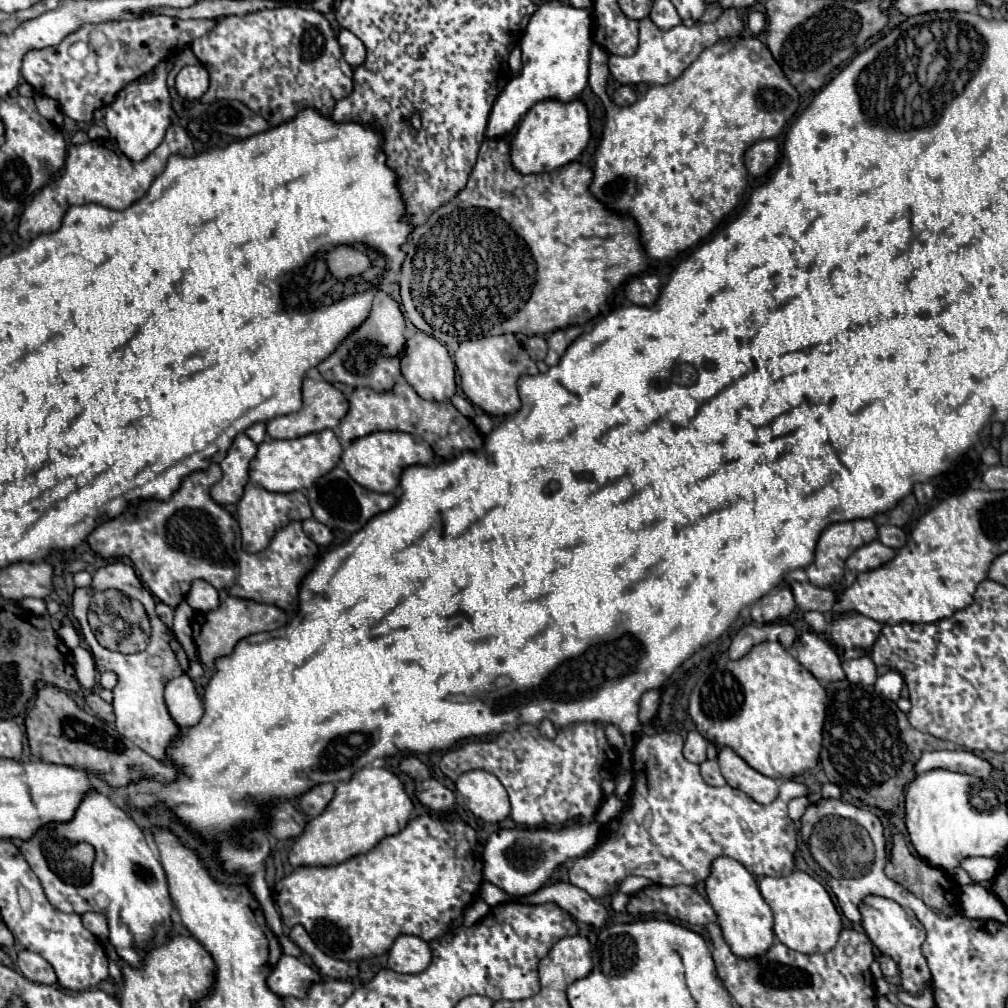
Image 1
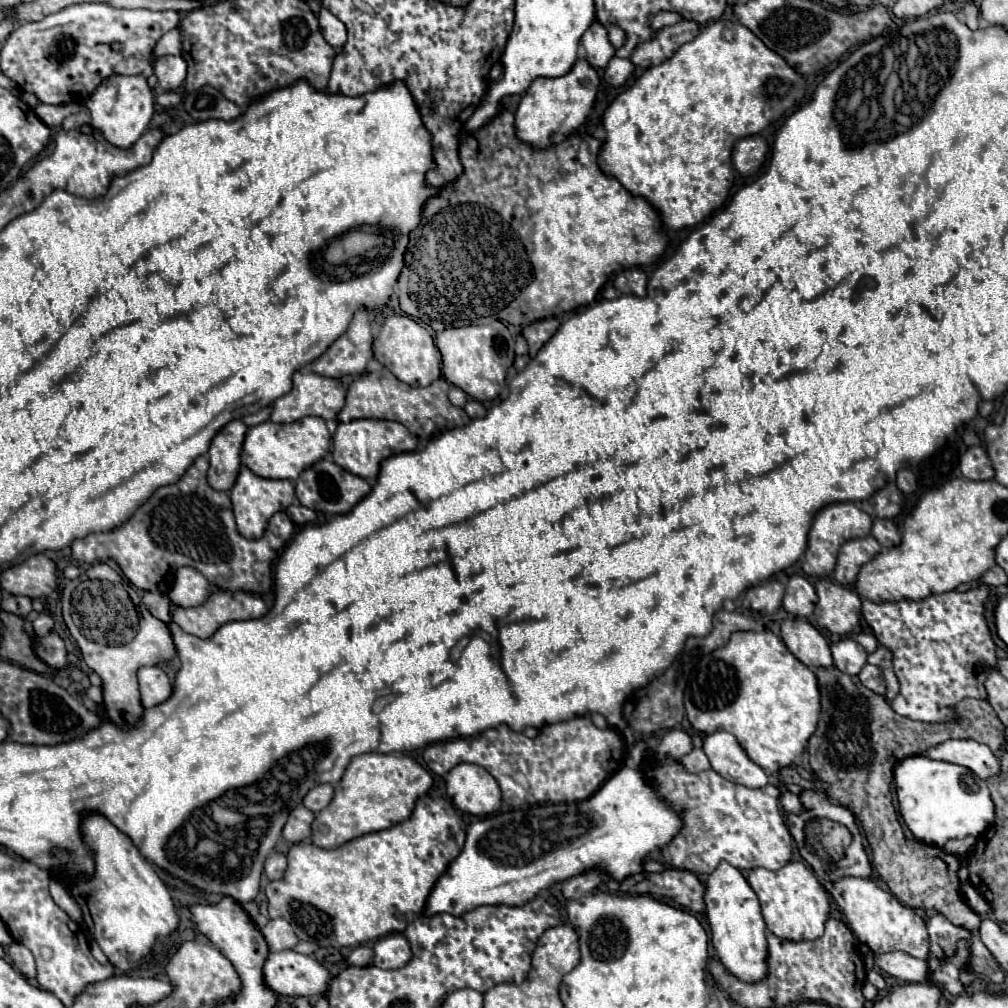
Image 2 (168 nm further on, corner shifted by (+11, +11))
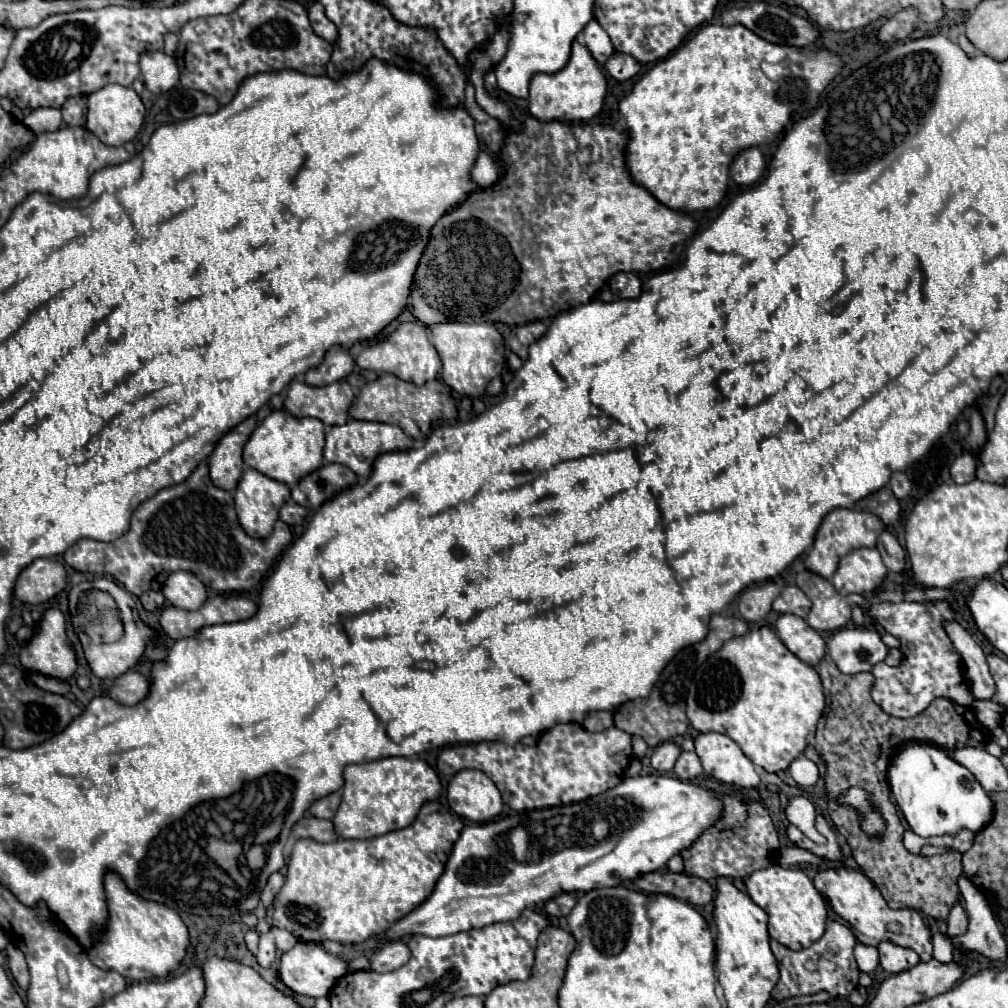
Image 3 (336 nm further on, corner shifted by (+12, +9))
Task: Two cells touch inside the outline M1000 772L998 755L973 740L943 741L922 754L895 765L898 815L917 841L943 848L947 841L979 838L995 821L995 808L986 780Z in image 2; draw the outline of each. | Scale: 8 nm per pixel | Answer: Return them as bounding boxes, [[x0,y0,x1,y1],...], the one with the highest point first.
[[921,738,1000,780],[895,754,995,848]]

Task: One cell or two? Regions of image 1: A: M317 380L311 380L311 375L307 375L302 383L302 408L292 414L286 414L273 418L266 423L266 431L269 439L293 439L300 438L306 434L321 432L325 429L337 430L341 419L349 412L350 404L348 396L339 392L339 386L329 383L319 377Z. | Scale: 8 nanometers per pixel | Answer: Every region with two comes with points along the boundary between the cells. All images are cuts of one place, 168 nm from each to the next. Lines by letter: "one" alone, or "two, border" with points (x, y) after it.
A: one

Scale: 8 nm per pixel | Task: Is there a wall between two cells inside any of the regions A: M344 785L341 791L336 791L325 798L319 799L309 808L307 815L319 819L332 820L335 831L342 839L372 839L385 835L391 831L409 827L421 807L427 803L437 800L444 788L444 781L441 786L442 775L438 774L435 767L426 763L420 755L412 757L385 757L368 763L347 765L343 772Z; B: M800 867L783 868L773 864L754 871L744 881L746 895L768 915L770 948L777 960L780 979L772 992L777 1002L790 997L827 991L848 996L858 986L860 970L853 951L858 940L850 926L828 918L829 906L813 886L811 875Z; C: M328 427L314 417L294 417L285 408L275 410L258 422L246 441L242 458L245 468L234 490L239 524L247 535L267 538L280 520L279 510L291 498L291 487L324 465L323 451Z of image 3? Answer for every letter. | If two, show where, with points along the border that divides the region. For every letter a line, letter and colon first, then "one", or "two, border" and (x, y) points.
A: two, border (341, 791), (340, 802), (332, 819)
B: two, border (828, 918), (820, 937), (805, 948), (792, 950), (774, 938), (771, 939)
C: two, border (245, 467), (255, 468), (271, 478), (284, 482), (290, 487)

